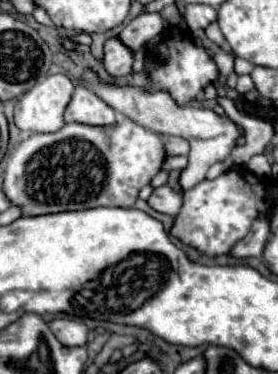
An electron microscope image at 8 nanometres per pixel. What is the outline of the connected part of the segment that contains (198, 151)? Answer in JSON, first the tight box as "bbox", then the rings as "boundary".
{"bbox":[81,69,243,191],"boundary":[[[83,69],[81,79],[87,83],[87,87],[97,97],[101,97],[117,113],[137,121],[139,125],[143,125],[147,129],[157,131],[157,127],[161,127],[163,135],[179,135],[179,137],[185,137],[191,143],[189,165],[183,169],[183,173],[179,177],[179,183],[185,191],[191,189],[193,185],[201,183],[205,179],[207,169],[213,163],[225,161],[225,157],[233,151],[233,147],[237,145],[237,139],[243,133],[243,129],[237,123],[233,123],[227,115],[217,115],[211,109],[201,109],[201,107],[193,107],[193,105],[177,105],[175,99],[167,91],[151,91],[151,89],[145,89],[145,87],[105,83],[91,69]]]}

